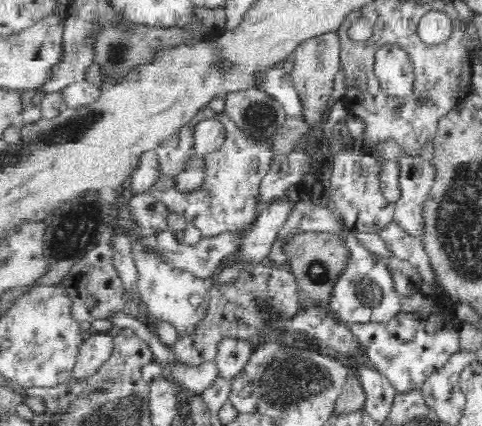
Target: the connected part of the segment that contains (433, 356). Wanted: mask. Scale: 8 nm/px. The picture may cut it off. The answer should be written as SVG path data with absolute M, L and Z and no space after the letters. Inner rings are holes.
M400 312L388 324L352 324L350 332L359 344L366 346L366 354L374 362L376 371L380 372L394 389L396 395L408 395L421 391L421 386L432 374L437 374L458 350L459 338L456 322L450 312L437 317L419 320L412 314Z

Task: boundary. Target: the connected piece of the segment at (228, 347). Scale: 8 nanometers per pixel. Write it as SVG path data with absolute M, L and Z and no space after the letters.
M222 340L218 346L218 357L215 364L218 366L219 377L231 383L238 379L244 368L249 364L254 347L241 340Z

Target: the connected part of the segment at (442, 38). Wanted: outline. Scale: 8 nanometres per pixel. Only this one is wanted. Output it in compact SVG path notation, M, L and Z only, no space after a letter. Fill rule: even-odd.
M434 11L422 16L418 22L416 35L430 46L446 44L454 34L454 23L444 12Z

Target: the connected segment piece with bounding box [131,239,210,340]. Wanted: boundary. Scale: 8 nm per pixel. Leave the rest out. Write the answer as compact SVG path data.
M135 239L131 240L132 252L139 276L137 288L144 304L143 314L150 317L154 327L162 323L171 326L177 340L194 336L196 330L202 326L202 322L208 316L208 306L206 303L202 303L199 307L194 308L190 305L188 298L191 294L200 294L202 297L209 294L208 281L194 276L191 272L185 272L164 264L155 254L147 254L143 248L133 244L134 241Z

